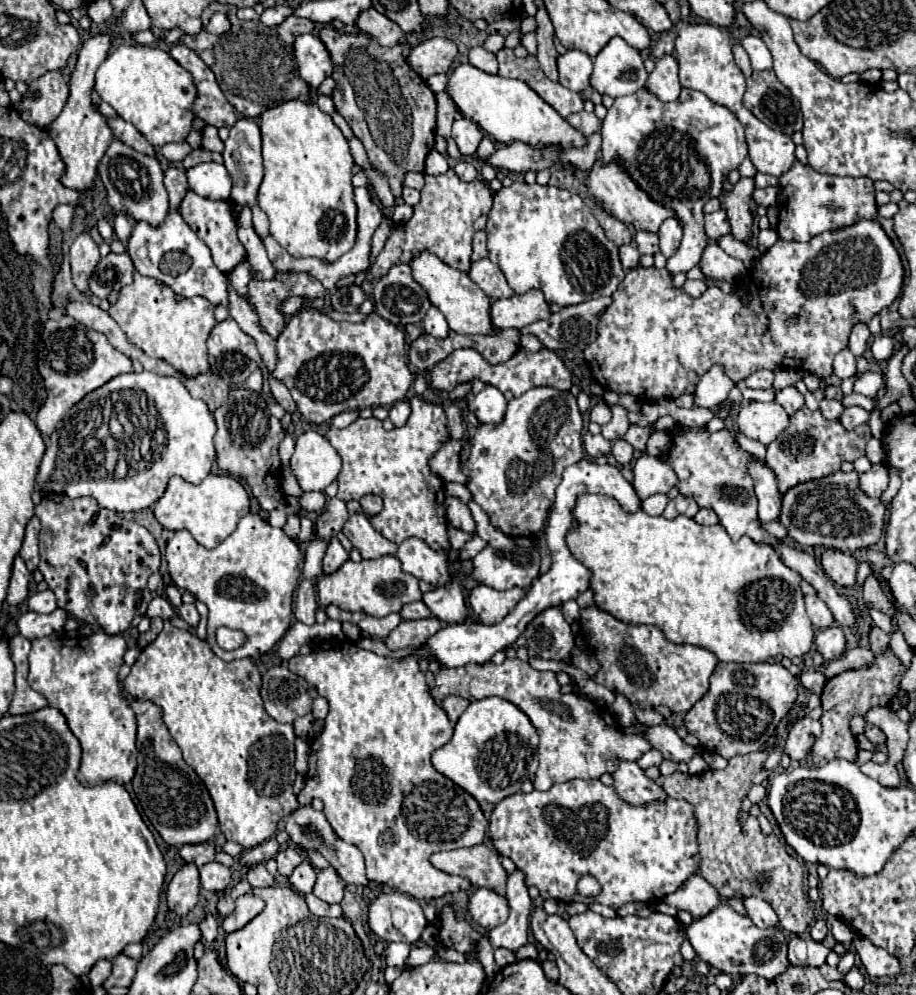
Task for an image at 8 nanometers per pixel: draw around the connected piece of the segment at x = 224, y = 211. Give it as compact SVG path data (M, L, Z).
M190 190L180 204L180 214L186 224L206 242L212 252L214 264L222 274L230 274L240 262L246 260L246 248L236 238L236 212L228 200L208 200Z

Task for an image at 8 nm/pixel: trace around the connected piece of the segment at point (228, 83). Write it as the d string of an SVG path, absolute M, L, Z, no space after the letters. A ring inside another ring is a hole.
M212 4L202 14L204 26L210 22L210 18L216 12L222 12L222 14L228 16L228 20L232 24L228 32L216 36L216 34L210 34L210 32L202 30L198 36L184 36L182 42L190 50L194 50L204 60L204 64L216 74L218 86L222 88L224 96L228 98L228 102L236 108L236 112L240 116L258 118L262 114L262 110L268 110L270 106L278 106L286 100L306 100L308 98L310 88L300 78L298 64L294 60L294 40L300 34L314 30L312 20L288 16L282 24L278 24L278 30L276 30L276 28L264 26L260 20L250 20L250 22L242 20L240 22L236 18L236 8L230 6L230 4L228 4L228 10L224 8L224 4ZM274 38L276 38L278 44L272 42ZM262 56L266 56L266 58L272 56L272 60L266 62L266 58L262 58Z

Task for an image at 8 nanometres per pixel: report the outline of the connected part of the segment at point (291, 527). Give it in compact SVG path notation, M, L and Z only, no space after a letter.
M296 514L288 516L286 526L284 526L284 532L286 532L286 536L288 536L288 538L296 540L296 536L298 536L298 532L300 532L300 518L298 518Z

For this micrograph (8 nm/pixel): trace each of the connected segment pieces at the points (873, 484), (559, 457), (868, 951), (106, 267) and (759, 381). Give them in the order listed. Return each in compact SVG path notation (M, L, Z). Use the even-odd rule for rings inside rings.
M874 464L868 472L860 474L860 490L870 496L878 498L888 488L888 470L884 464Z
M532 388L518 398L508 402L506 416L500 424L480 424L474 438L468 460L462 464L462 472L468 476L468 490L472 500L488 514L490 524L504 532L506 536L528 536L534 538L544 520L548 518L548 510L554 504L554 490L560 482L560 476L566 466L578 462L582 452L582 414L576 406L576 398L570 392L560 392L554 388Z
M856 934L852 944L854 944L856 954L860 956L860 960L862 960L870 978L898 974L898 970L900 970L898 960L894 956L890 956L886 950L876 948L868 938L862 938L860 934Z
M110 252L96 264L88 280L88 294L106 300L110 292L120 292L120 288L132 284L132 274L134 274L132 258L126 252L124 254Z
M756 370L754 374L750 374L746 380L748 388L770 388L774 382L774 372L772 370Z

